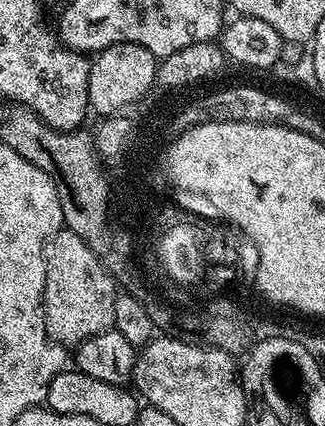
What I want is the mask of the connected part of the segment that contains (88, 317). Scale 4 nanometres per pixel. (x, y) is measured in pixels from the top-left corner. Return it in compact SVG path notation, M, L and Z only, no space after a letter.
M58 229L45 243L45 291L43 314L45 327L53 341L64 347L77 347L85 339L106 333L114 326L113 307L117 296L114 277L97 259L97 255L73 231Z

